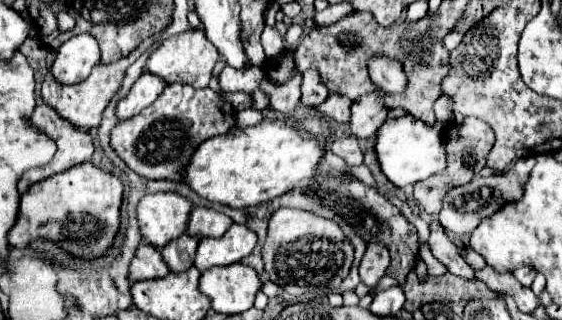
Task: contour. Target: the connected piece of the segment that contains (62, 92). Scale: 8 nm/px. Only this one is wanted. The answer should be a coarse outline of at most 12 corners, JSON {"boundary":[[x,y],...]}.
{"boundary":[[142,54],[98,64],[84,82],[48,72],[42,100],[76,128],[96,128],[124,70]]}

